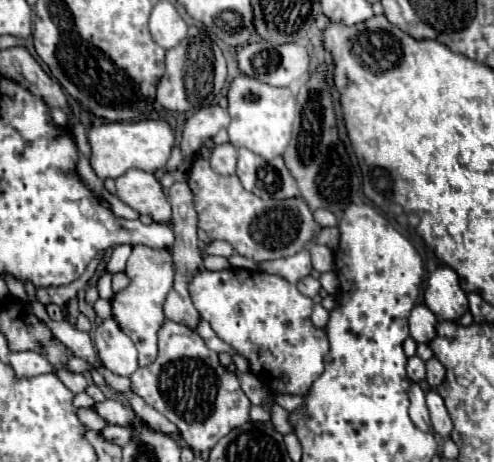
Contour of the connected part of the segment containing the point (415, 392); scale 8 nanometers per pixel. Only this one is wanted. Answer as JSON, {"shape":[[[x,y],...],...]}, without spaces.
{"shape":[[[417,383],[411,385],[411,391],[409,391],[409,399],[411,399],[411,405],[409,405],[409,417],[413,419],[413,425],[421,431],[431,431],[431,423],[429,423],[429,411],[427,411],[427,405],[425,405],[425,393],[421,391],[421,387]]]}

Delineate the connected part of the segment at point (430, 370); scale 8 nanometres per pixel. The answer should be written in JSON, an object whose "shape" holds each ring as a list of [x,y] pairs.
{"shape":[[[429,359],[427,361],[427,383],[431,387],[437,387],[445,377],[445,367],[439,363],[439,359]]]}

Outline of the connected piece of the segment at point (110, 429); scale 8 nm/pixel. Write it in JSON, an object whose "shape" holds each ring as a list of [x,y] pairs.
{"shape":[[[107,425],[105,429],[99,431],[101,437],[109,443],[115,443],[115,445],[125,445],[129,439],[131,439],[131,429],[125,429],[125,427],[117,427],[117,425]]]}

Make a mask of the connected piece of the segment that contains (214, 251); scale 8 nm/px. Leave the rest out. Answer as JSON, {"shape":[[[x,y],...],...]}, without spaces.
{"shape":[[[213,241],[211,245],[207,245],[207,251],[211,255],[221,255],[221,257],[229,257],[233,253],[233,247],[229,247],[229,243],[225,241]]]}

